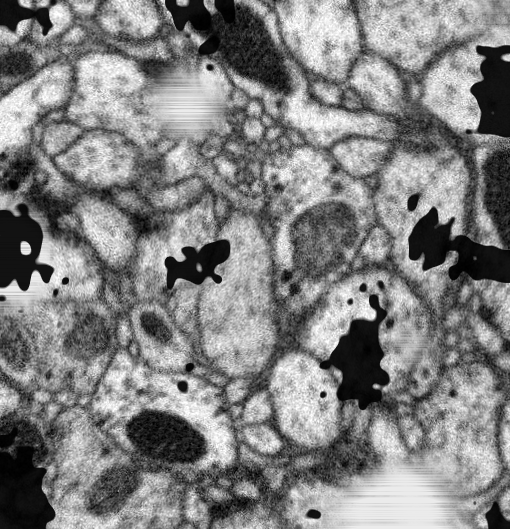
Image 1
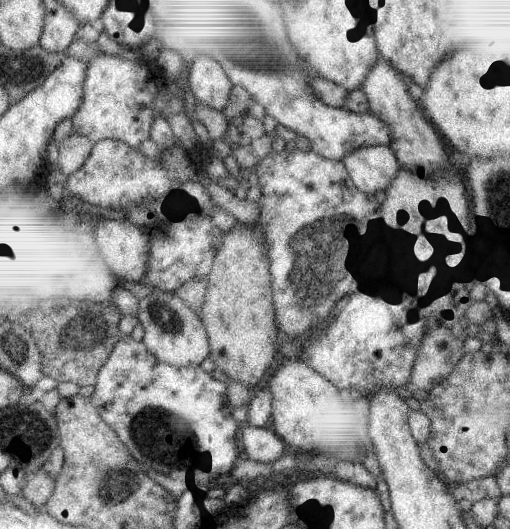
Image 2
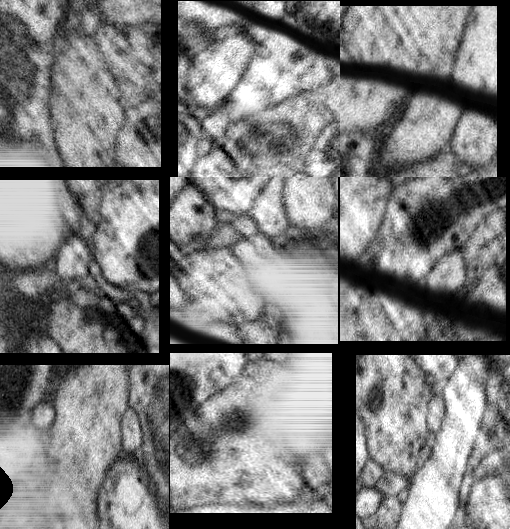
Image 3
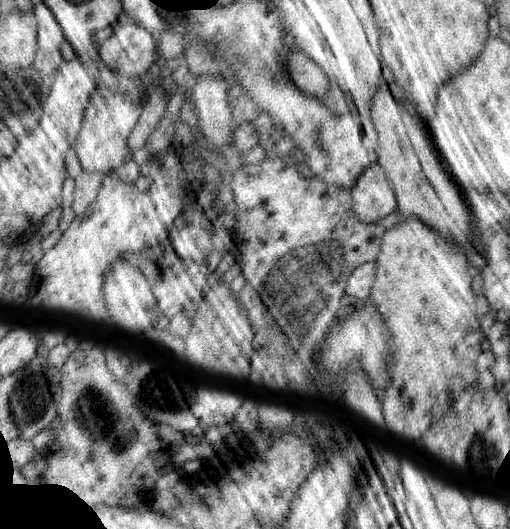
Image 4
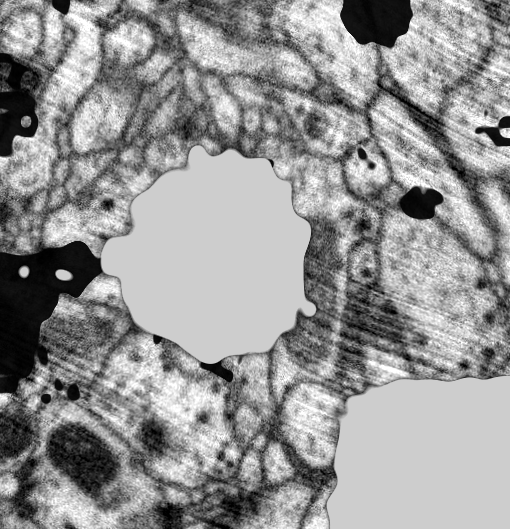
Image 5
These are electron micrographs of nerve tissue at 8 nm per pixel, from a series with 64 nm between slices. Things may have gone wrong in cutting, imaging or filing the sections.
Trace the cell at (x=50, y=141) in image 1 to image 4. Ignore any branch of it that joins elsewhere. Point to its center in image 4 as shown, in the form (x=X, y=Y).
(x=86, y=189)

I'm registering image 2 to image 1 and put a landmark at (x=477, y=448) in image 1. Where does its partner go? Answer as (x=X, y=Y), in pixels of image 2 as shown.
(x=480, y=435)

